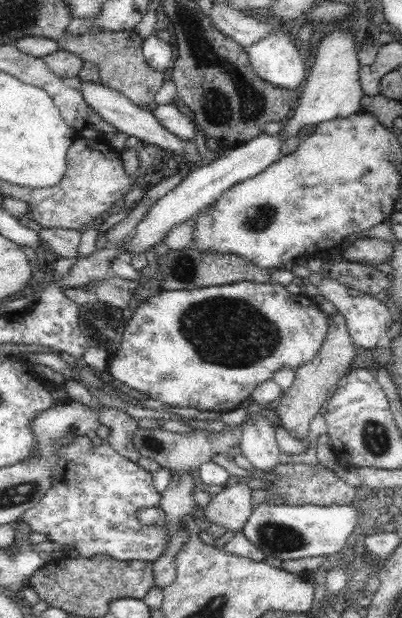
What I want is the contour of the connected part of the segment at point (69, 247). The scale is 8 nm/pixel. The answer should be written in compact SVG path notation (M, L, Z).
M27 215L18 219L21 225L35 230L39 234L40 239L47 241L53 251L62 255L61 259L78 258L78 245L81 239L80 230L43 229L33 217L29 219Z

